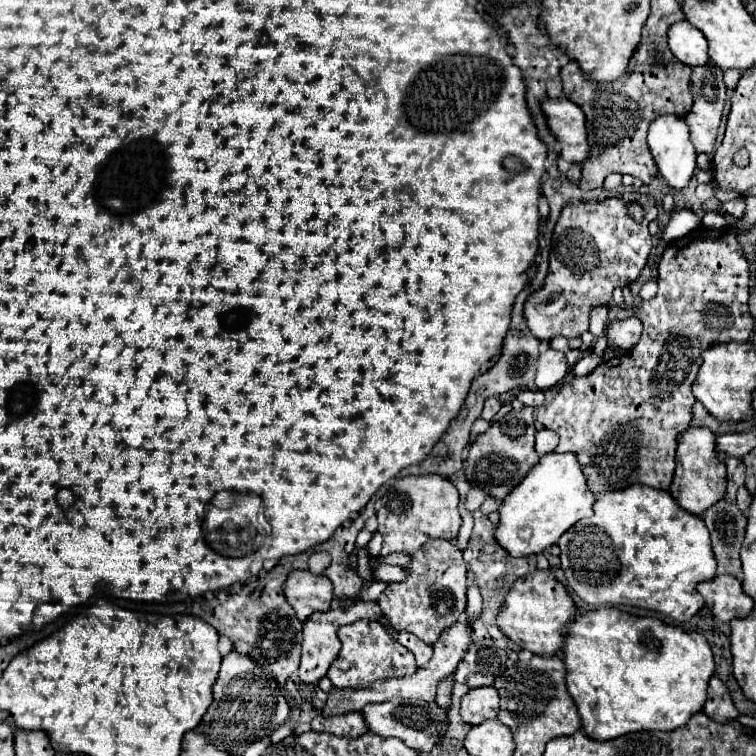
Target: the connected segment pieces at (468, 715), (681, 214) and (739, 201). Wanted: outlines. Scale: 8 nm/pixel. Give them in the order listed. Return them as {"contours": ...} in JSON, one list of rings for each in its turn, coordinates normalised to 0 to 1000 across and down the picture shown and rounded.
{"contours":[[[[655,909],[620,911],[610,925],[610,948],[620,959],[634,959],[642,951],[655,951],[660,938],[660,919]]],[[[896,274],[888,282],[885,295],[877,300],[874,306],[874,316],[877,319],[890,319],[890,316],[901,316],[906,311],[911,311],[917,303],[922,303],[927,298],[927,290],[922,287],[922,282],[917,282],[909,274]]],[[[975,261],[962,267],[952,267],[951,272],[958,275],[964,283],[974,284],[975,290],[979,290],[985,279],[985,263]]]]}

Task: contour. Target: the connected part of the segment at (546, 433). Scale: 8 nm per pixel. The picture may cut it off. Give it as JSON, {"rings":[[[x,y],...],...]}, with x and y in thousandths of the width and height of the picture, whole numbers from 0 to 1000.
{"rings":[[[716,567],[713,573],[710,573],[710,578],[708,578],[708,597],[718,604],[718,602],[724,602],[724,599],[731,599],[734,597],[734,591],[737,591],[737,575],[734,575],[734,570],[726,570],[726,567]]]}

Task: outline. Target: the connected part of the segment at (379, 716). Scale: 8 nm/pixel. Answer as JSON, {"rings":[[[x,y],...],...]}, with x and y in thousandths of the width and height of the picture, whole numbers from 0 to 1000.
{"rings":[[[515,925],[507,930],[491,930],[478,938],[478,946],[483,951],[483,959],[488,970],[504,972],[507,978],[512,975],[525,975],[530,978],[538,988],[549,993],[562,993],[570,996],[573,988],[578,985],[581,967],[594,959],[594,943],[581,938],[578,930],[554,930],[554,927],[530,927],[530,925]]]}

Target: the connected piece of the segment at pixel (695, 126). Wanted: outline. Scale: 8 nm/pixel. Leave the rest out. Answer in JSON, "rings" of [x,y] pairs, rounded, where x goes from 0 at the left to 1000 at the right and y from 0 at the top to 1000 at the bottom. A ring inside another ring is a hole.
{"rings":[[[946,86],[919,89],[914,97],[914,123],[917,144],[906,155],[914,173],[914,187],[922,202],[940,205],[946,200],[948,171],[959,136],[959,112],[954,91]]]}

